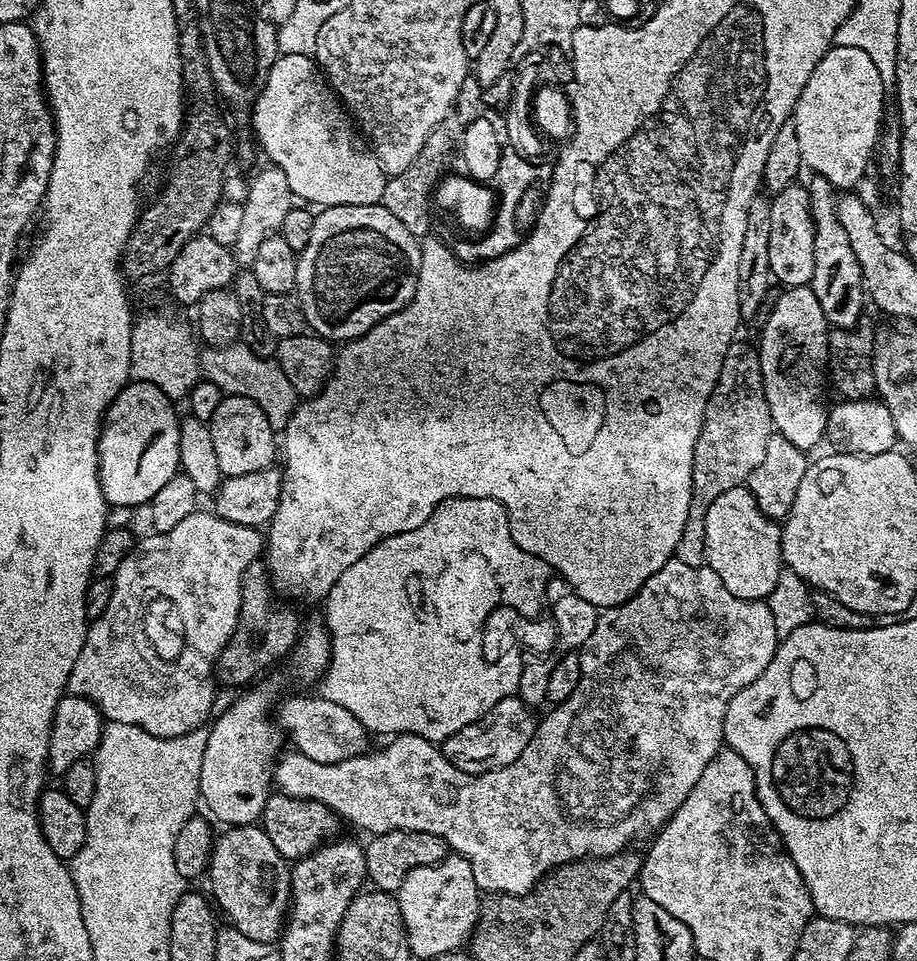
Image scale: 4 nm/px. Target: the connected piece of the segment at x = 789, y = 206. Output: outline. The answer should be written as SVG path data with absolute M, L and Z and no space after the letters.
M803 183L786 186L786 190L771 197L770 210L770 270L781 285L802 288L811 282L814 271L815 222L811 217L810 194Z

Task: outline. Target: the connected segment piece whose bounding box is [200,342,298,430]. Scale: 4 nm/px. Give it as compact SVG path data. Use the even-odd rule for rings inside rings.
M243 342L224 347L205 347L200 353L200 370L203 379L214 382L229 396L245 396L262 406L274 430L282 430L288 424L298 397L290 380L273 359L262 358Z

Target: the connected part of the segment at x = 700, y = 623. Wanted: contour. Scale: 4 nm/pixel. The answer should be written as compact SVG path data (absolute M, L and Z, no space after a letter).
M670 559L658 570L658 574L649 576L645 584L624 604L613 608L603 609L597 615L594 634L584 643L580 652L580 677L578 686L574 686L574 694L566 698L561 704L555 705L536 725L534 738L530 738L530 746L510 762L510 766L494 768L491 772L484 772L480 776L471 776L458 766L454 766L444 756L443 751L433 741L421 736L397 735L385 748L369 750L362 756L346 758L342 762L314 762L314 758L306 758L306 754L295 750L288 750L277 759L274 769L274 784L279 791L294 799L313 800L322 803L332 812L336 813L341 821L349 820L360 828L365 828L368 834L379 834L381 832L425 832L434 834L448 843L449 849L457 856L465 856L474 870L474 882L479 886L481 893L495 894L498 896L524 896L531 892L543 881L548 873L563 864L575 864L578 860L589 858L603 858L606 856L617 856L625 851L635 840L647 841L655 837L656 833L668 823L669 818L686 802L690 790L702 778L702 770L710 766L710 762L724 744L724 719L726 710L738 694L754 678L770 666L770 662L776 653L778 637L775 630L774 617L767 603L762 600L749 600L734 598L726 586L722 586L722 578L714 574L714 570L708 567L686 566L686 562Z

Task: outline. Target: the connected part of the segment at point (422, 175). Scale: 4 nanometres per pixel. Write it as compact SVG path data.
M475 78L464 80L455 108L450 114L446 114L446 118L442 118L442 122L438 122L438 126L434 126L434 130L430 130L426 142L422 142L422 150L418 150L418 158L414 158L414 162L410 162L410 166L406 166L402 174L388 177L382 203L386 210L390 210L390 214L394 214L394 218L398 218L398 222L402 222L402 226L406 226L406 230L410 230L410 234L418 238L427 237L431 233L428 231L432 228L436 187L445 175L444 167L448 164L448 155L457 151L464 131L481 115L481 91L482 85Z

